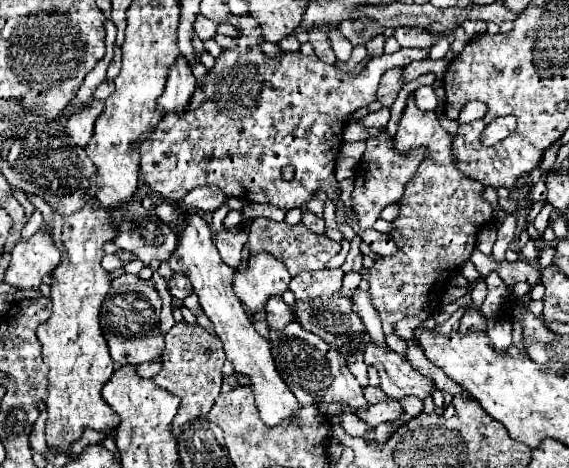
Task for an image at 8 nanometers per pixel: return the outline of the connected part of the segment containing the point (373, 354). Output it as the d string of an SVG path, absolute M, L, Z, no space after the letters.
M363 341L367 365L373 365L379 369L381 375L381 389L391 399L403 399L403 395L415 395L415 397L431 397L435 391L435 381L429 377L423 377L417 369L413 369L407 359L391 349L379 347L373 341Z

